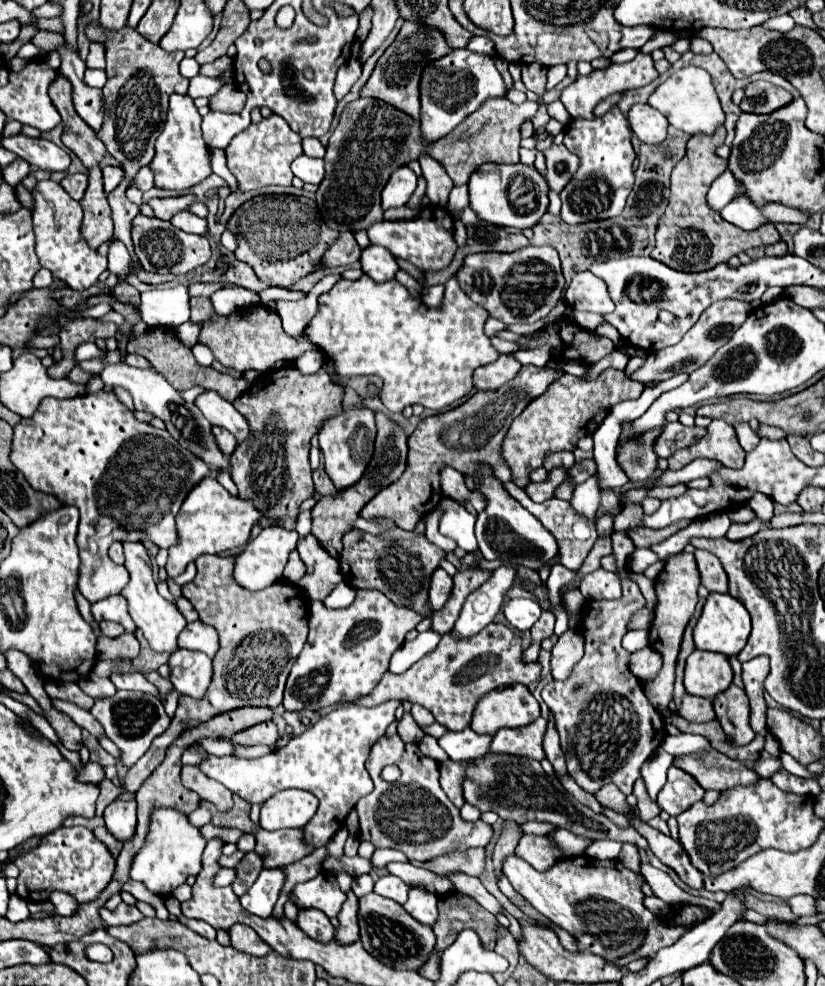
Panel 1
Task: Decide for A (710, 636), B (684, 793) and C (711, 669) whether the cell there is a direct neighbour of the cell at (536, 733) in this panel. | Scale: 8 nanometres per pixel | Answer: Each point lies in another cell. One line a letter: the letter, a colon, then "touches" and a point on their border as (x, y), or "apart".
A: apart
B: apart
C: apart

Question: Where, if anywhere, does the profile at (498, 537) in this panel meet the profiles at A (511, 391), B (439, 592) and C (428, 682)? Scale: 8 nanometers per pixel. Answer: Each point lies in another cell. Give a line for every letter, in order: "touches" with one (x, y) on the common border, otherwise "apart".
A: touches (491, 473)
B: apart
C: apart

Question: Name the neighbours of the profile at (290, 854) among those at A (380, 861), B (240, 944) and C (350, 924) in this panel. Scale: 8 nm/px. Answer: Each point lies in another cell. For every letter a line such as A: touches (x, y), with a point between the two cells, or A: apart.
A: apart
B: apart
C: apart

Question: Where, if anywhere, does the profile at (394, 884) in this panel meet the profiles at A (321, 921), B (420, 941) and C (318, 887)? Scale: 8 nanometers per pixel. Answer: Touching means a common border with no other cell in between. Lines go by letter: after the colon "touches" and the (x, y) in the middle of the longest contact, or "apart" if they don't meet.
A: apart
B: touches (387, 898)
C: apart

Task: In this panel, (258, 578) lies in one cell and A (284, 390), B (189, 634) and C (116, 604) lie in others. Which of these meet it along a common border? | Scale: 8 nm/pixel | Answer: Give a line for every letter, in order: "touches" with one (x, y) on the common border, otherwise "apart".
A: touches (283, 527)
B: apart
C: apart

